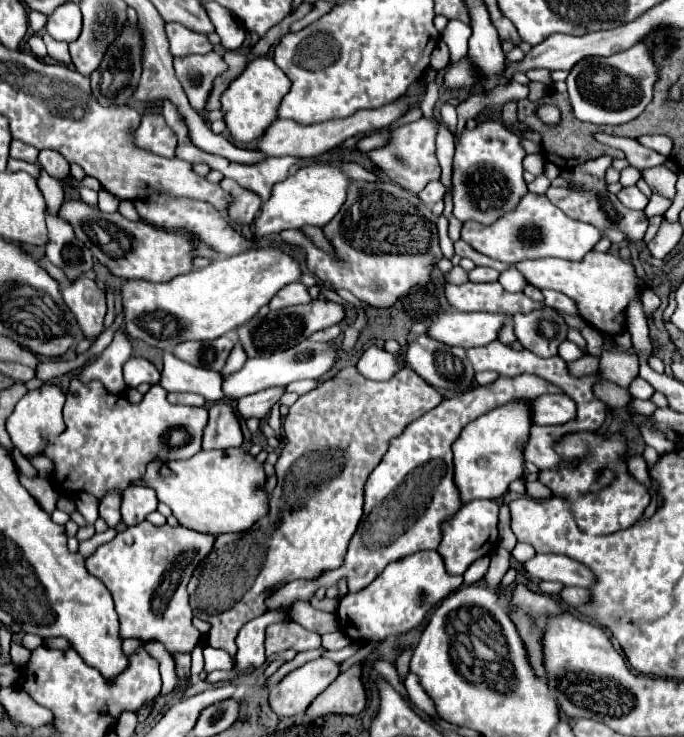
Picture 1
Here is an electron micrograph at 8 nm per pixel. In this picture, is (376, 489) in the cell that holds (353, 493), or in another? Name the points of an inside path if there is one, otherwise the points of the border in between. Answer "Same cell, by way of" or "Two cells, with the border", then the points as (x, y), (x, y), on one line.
Two cells, with the border (355, 533), (362, 517), (364, 517), (364, 489), (367, 480), (371, 472), (381, 463), (387, 451)

